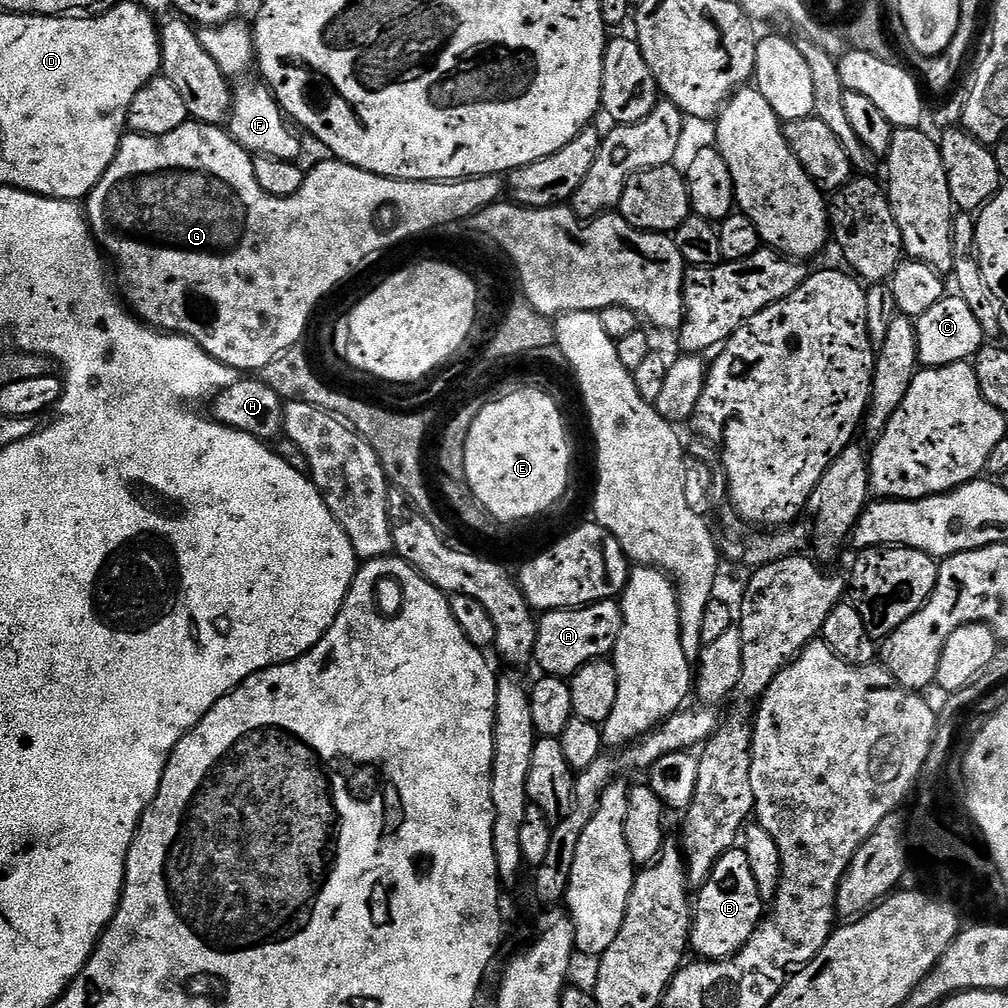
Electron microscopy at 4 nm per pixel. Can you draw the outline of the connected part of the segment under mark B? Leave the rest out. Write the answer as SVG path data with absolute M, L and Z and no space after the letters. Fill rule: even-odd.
M743 847L731 848L714 866L710 878L694 896L694 911L692 914L692 931L690 933L690 948L701 960L729 960L754 934L760 921L766 915L766 902L758 894L758 886L754 883L754 874L750 871L750 858L746 858Z

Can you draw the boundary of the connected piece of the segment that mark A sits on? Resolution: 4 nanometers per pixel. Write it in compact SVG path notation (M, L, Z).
M615 599L585 604L583 608L561 608L543 613L536 625L534 664L541 668L541 673L571 678L582 665L591 660L611 657L623 621L624 615Z

